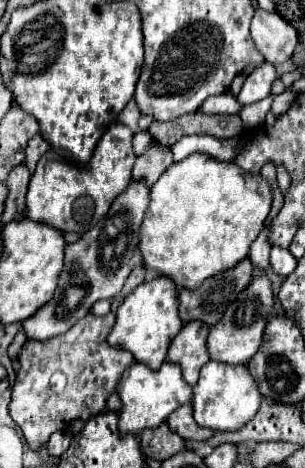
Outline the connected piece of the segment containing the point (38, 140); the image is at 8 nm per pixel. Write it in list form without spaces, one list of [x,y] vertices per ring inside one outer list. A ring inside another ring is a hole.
[[[36,134],[36,136],[28,142],[28,146],[26,146],[26,166],[28,166],[30,172],[34,172],[38,158],[40,158],[48,148],[50,148],[50,144],[42,138],[42,134]]]

